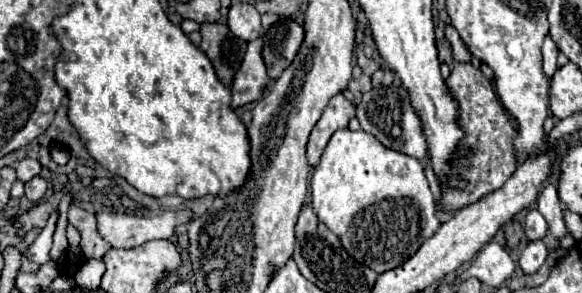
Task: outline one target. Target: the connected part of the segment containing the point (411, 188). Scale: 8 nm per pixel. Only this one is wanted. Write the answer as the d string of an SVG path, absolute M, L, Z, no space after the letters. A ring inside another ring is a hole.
M344 128L334 132L328 146L324 148L320 164L314 168L310 178L310 192L312 208L316 210L318 218L342 240L344 250L356 258L356 262L366 264L378 274L408 260L420 248L422 240L430 238L440 226L436 218L434 196L428 188L422 164L406 154L382 146L372 134L364 130L352 132L350 128Z

